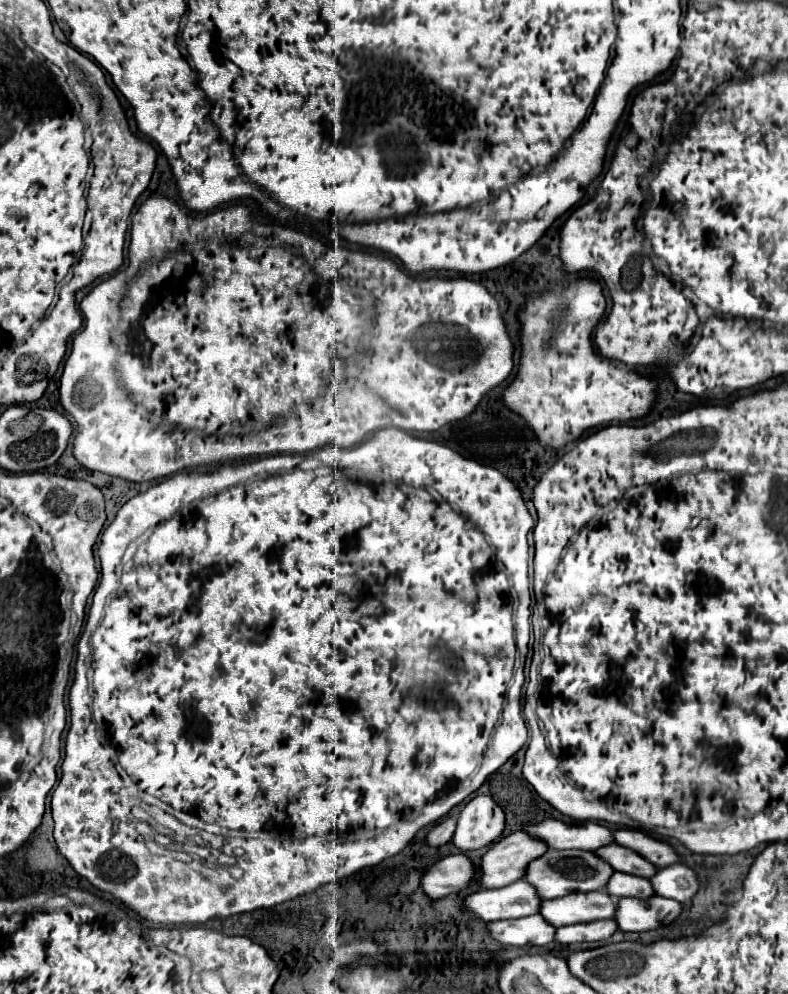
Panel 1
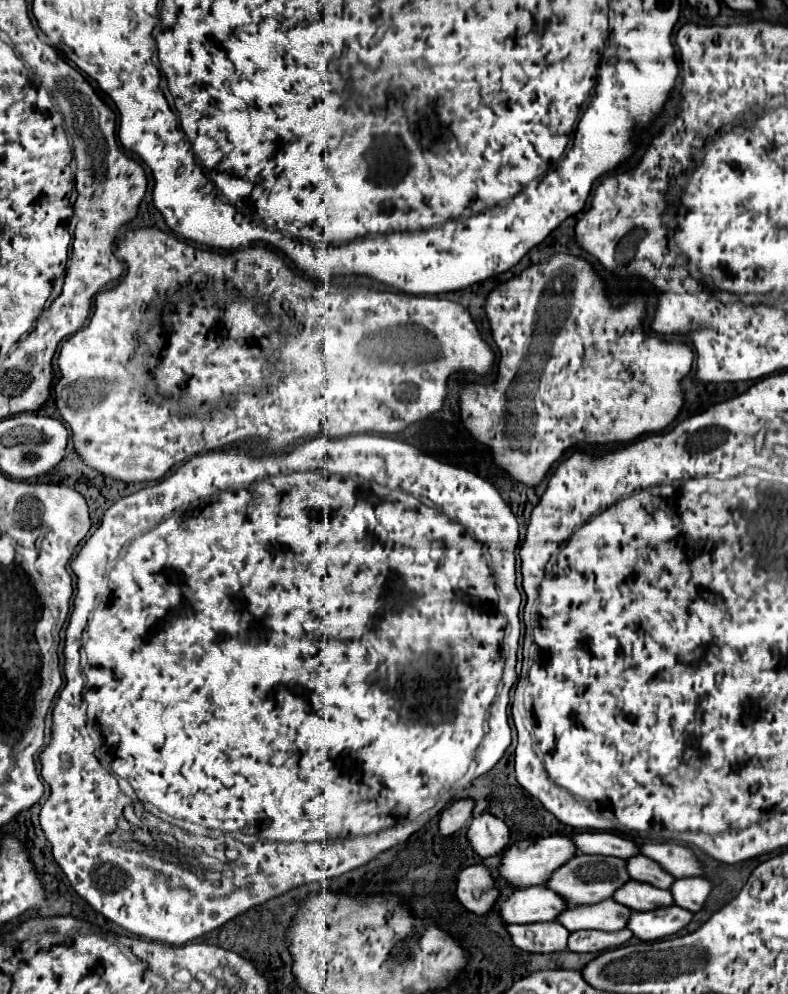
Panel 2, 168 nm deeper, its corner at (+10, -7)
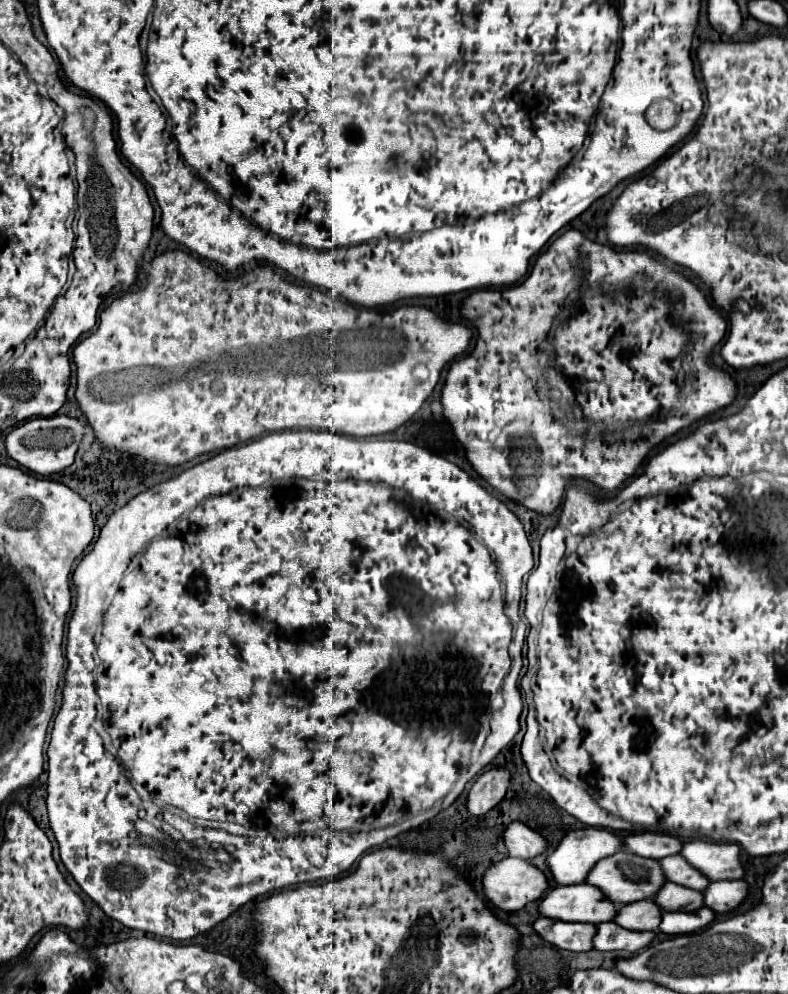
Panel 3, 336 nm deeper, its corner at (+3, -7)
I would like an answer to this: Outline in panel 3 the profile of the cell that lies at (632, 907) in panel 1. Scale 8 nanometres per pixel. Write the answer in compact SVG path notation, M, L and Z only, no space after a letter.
M701 907L691 913L683 913L683 911L663 913L661 923L659 923L659 933L665 933L665 935L693 933L693 931L709 925L713 921L713 917L715 917L715 913L711 913L711 909L707 909L707 907Z

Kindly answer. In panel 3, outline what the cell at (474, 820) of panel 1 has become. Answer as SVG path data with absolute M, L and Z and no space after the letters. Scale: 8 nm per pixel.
M513 821L503 831L503 845L511 857L519 857L519 859L529 861L535 855L545 851L547 841L539 833L531 831L527 825Z

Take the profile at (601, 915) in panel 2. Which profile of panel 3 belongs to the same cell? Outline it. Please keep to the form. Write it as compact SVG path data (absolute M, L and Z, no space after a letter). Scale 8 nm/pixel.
M635 901L619 905L613 923L629 931L657 931L661 923L661 909L651 901Z

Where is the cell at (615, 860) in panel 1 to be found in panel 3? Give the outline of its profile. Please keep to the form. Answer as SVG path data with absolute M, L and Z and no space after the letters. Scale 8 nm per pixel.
M671 855L671 857L665 857L665 859L659 859L659 865L661 865L661 871L663 871L665 879L673 881L677 885L703 891L707 887L707 883L709 883L697 869L687 865L685 859L679 859L679 855Z

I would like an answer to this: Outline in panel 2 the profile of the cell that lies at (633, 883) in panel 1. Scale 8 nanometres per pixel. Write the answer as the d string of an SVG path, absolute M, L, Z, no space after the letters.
M628 881L628 885L620 887L620 891L616 891L614 895L614 901L630 907L632 911L652 911L658 907L674 905L674 897L670 891L640 881Z

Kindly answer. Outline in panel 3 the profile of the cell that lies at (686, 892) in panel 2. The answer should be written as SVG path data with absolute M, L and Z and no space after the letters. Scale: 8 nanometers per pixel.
M711 881L709 887L703 889L703 903L715 913L727 913L735 909L747 895L747 883L737 881Z

